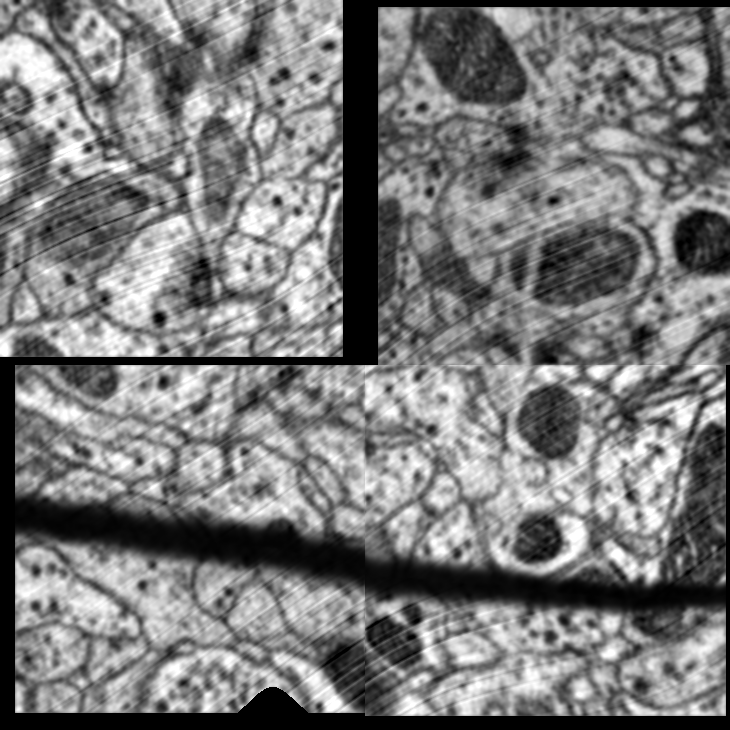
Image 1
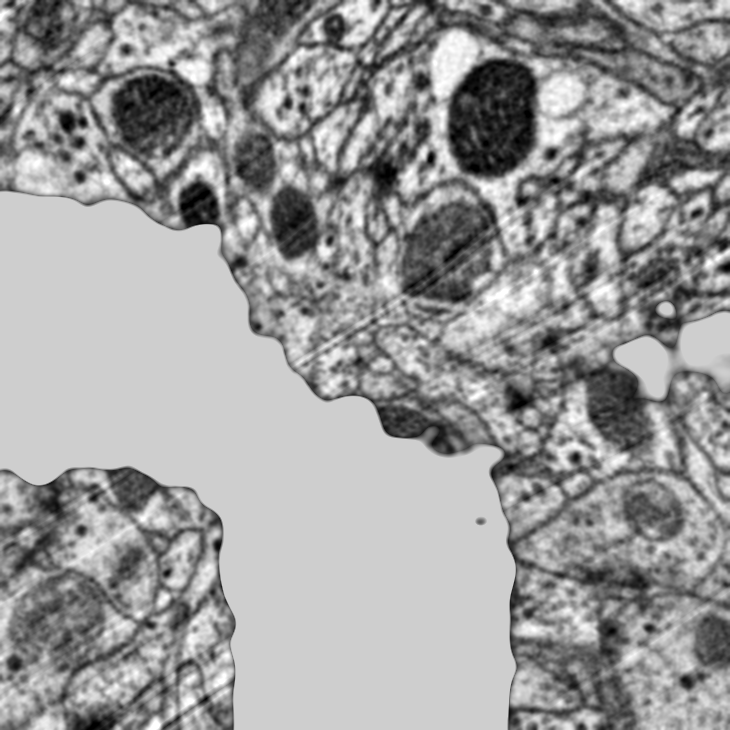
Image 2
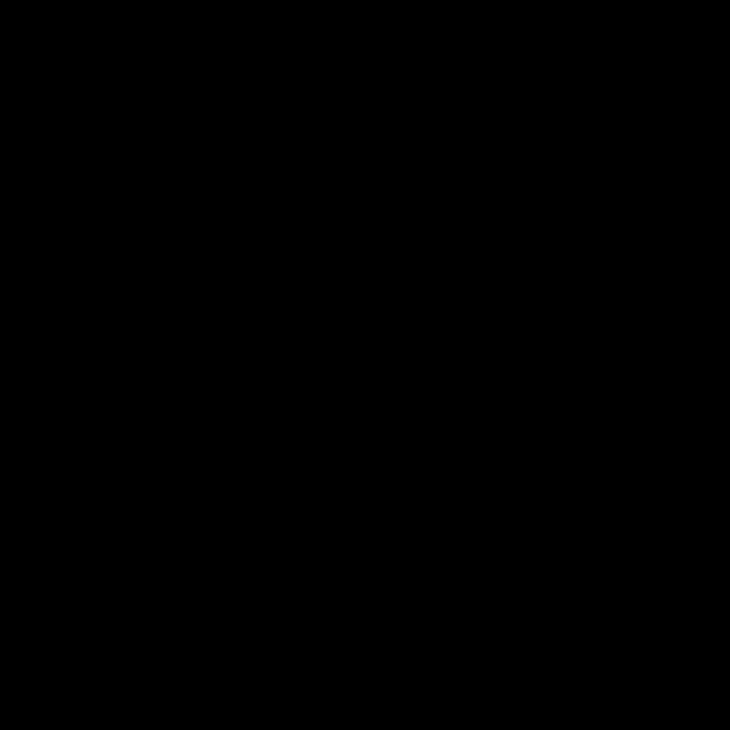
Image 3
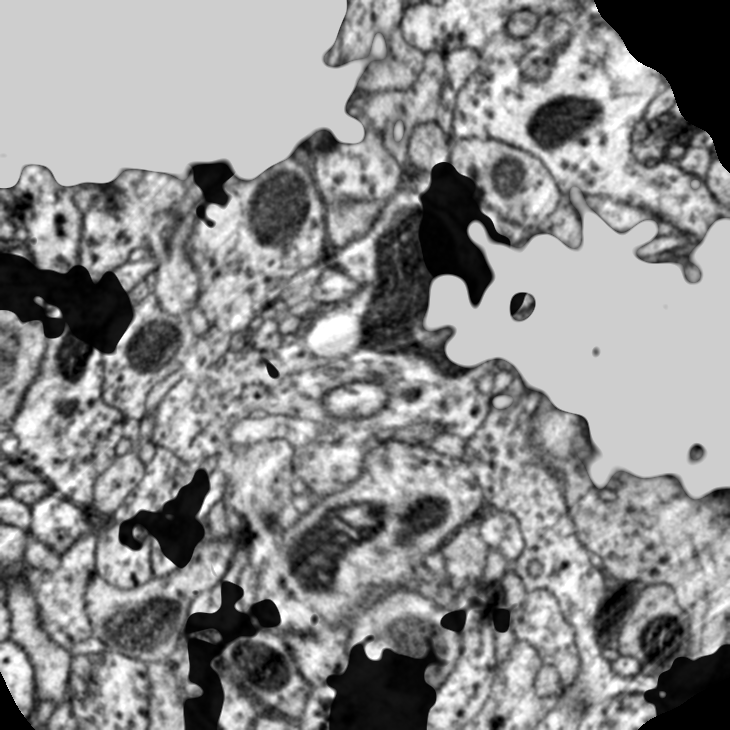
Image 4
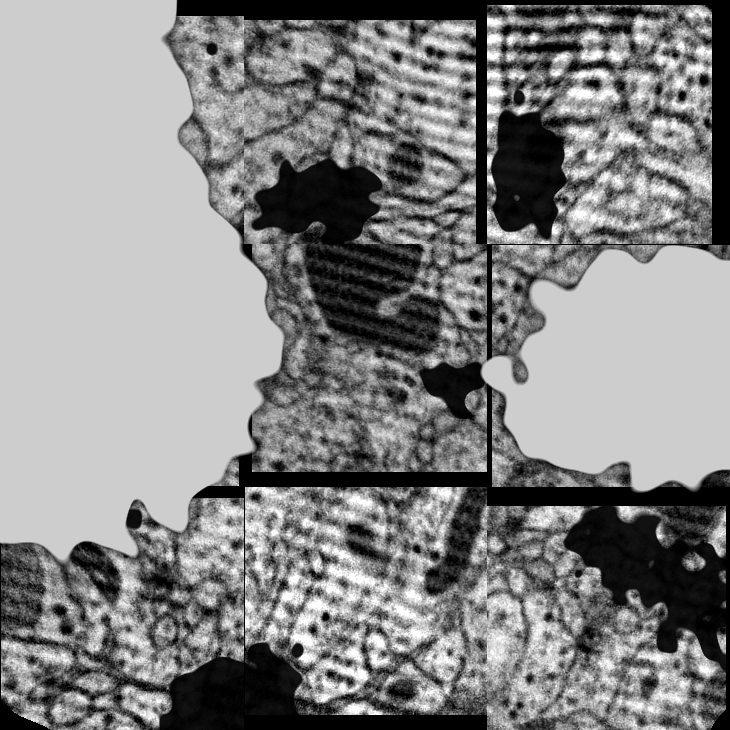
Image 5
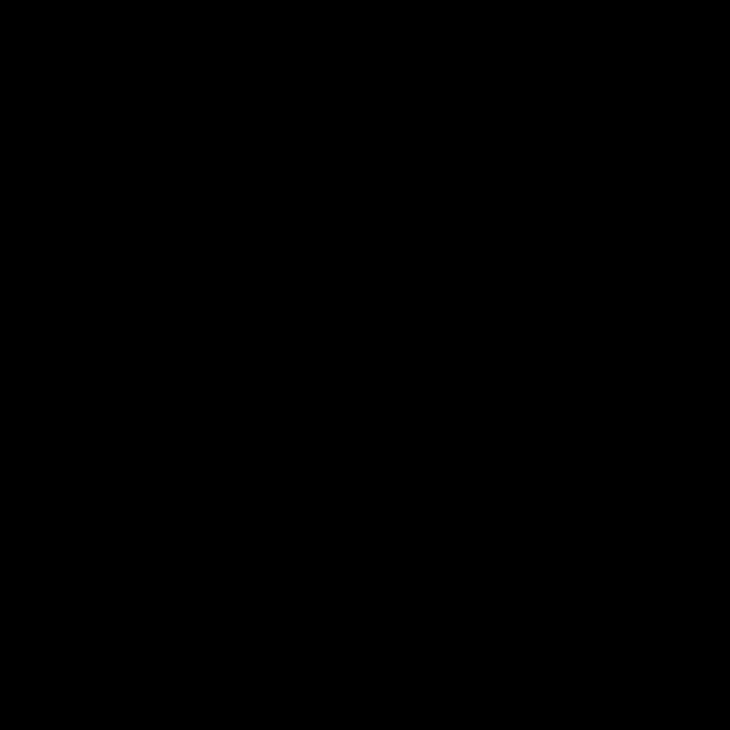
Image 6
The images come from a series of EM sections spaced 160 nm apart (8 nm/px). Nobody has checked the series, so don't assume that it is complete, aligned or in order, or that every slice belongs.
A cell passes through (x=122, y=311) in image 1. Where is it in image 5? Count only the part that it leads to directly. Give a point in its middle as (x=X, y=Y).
(x=403, y=164)

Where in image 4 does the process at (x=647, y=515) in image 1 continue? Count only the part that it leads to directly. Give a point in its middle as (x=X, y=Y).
(x=123, y=556)

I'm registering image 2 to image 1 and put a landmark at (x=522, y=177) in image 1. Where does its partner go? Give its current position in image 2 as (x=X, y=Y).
(x=518, y=336)

